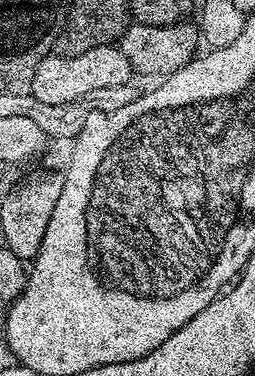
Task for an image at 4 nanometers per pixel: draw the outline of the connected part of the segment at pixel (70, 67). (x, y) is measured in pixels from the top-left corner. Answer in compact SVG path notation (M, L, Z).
M101 46L91 48L89 52L80 52L80 56L64 56L52 52L36 68L36 76L32 76L32 88L29 94L36 96L43 104L68 104L72 100L80 100L80 96L88 96L88 92L97 92L99 88L117 88L120 84L131 84L132 71L128 64L128 56L117 46Z

